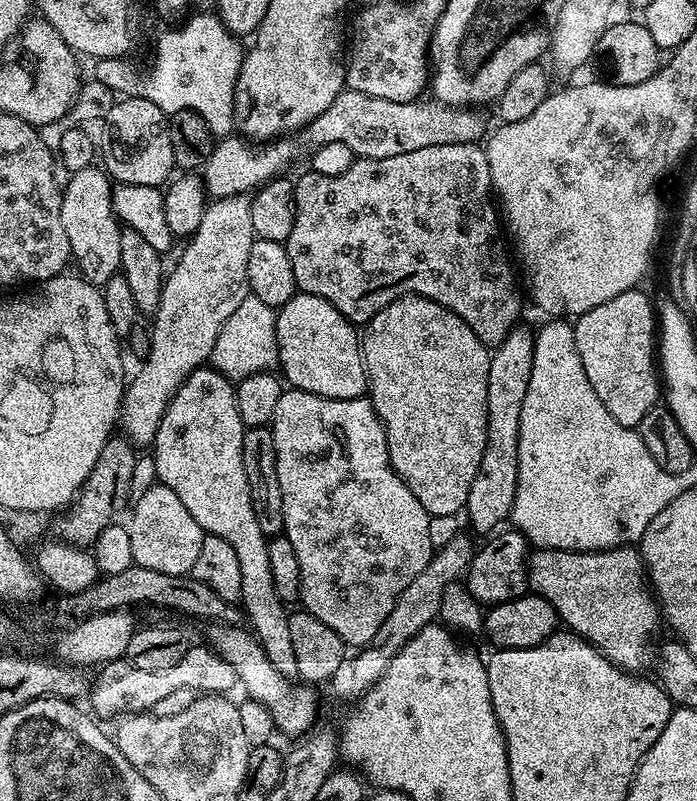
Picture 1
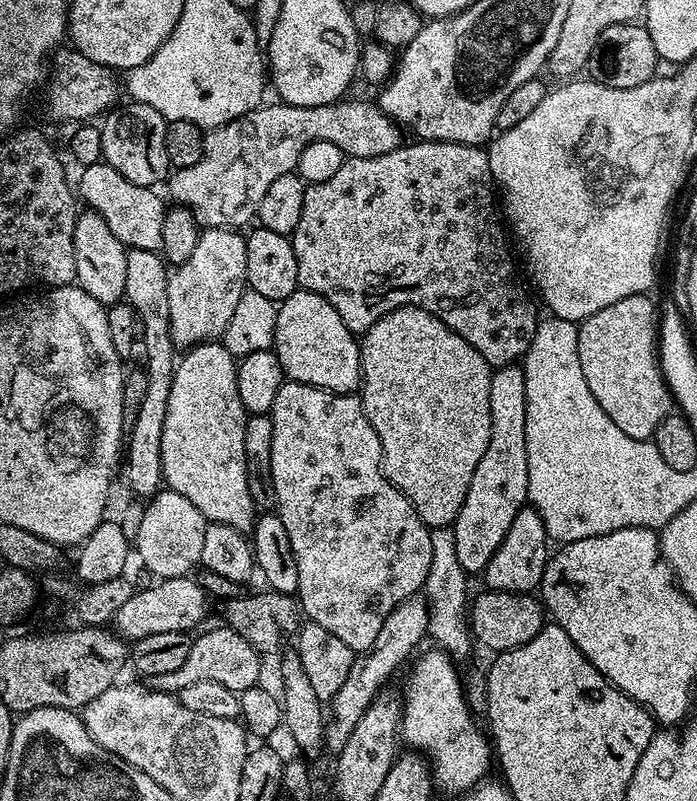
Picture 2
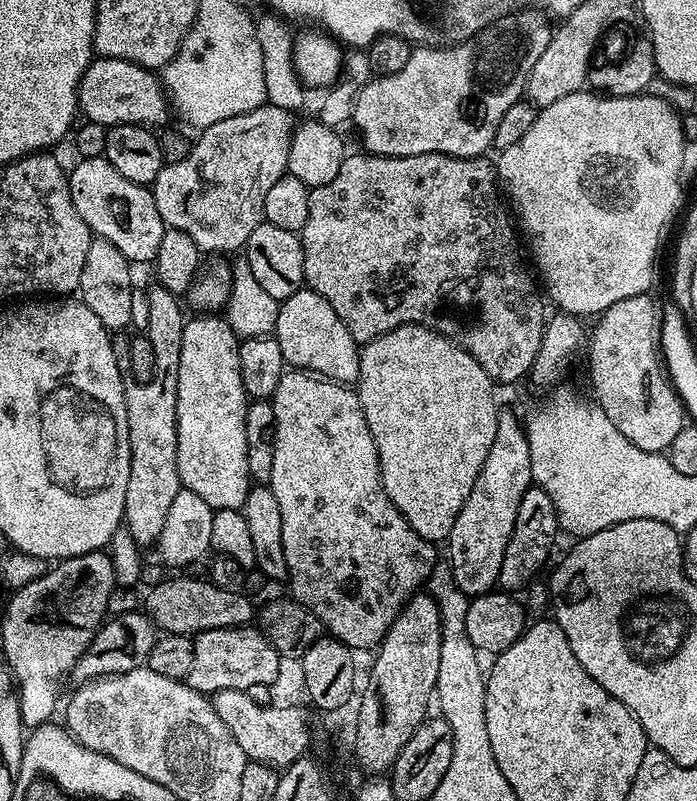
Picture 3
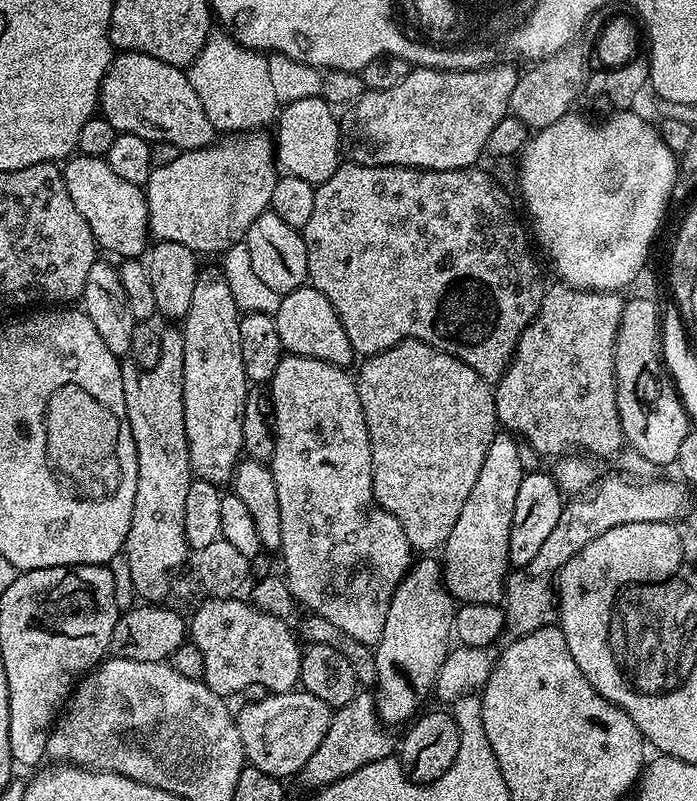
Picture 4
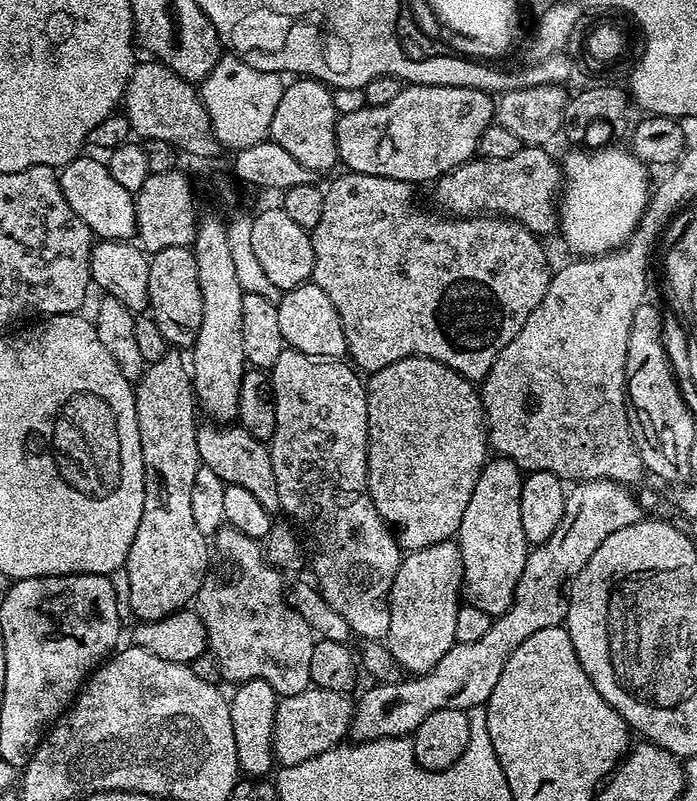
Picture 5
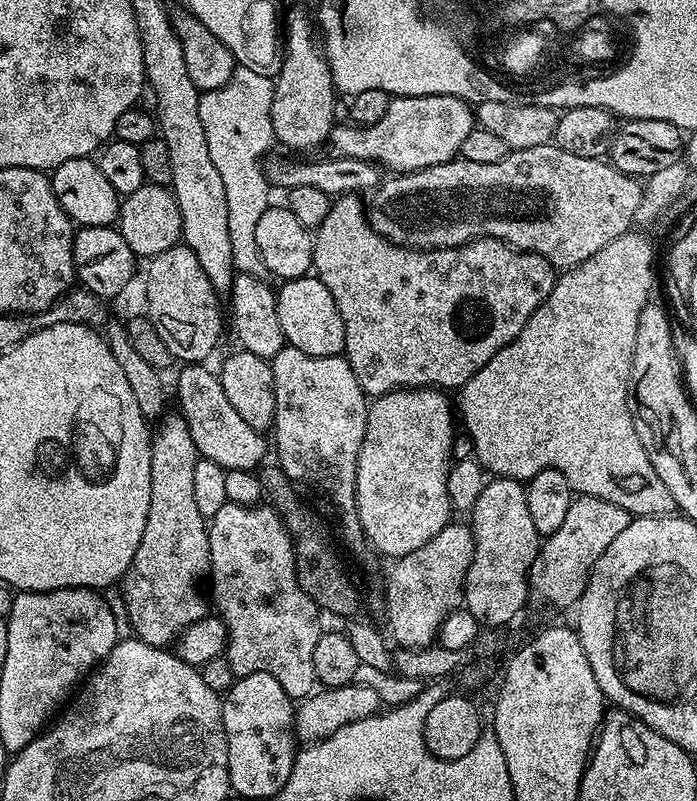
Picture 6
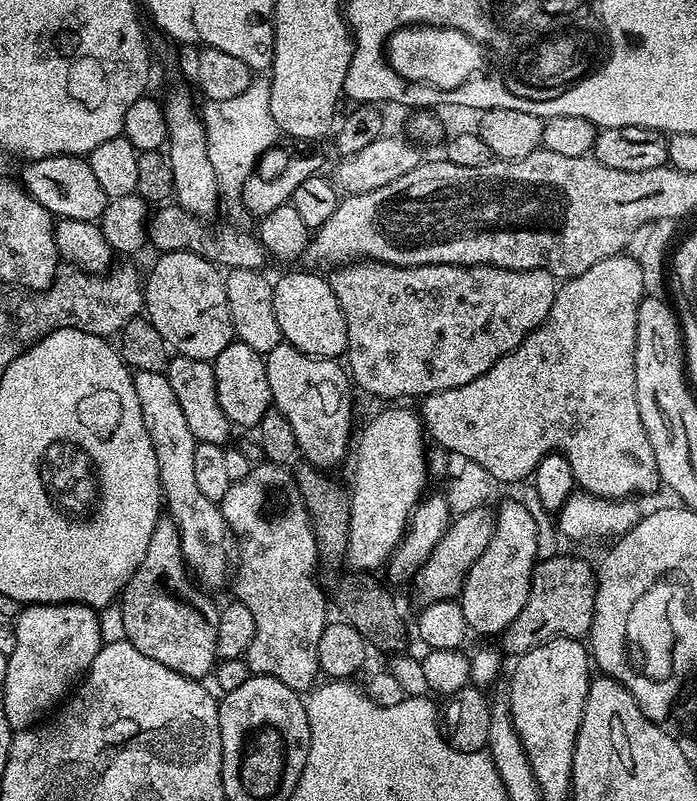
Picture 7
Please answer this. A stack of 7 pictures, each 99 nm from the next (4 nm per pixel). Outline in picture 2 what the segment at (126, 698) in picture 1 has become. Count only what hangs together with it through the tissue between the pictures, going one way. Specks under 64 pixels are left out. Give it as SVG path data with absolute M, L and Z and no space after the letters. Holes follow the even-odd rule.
M219 626L220 628L212 628L209 632L204 632L200 637L195 637L190 646L190 654L186 654L186 662L182 662L182 666L178 666L178 670L170 670L170 674L162 674L161 676L151 677L150 684L157 692L170 692L177 694L186 686L191 686L196 682L218 682L222 686L226 686L230 691L237 694L246 691L248 687L254 687L261 683L260 679L260 660L261 653L254 650L254 646L250 646L250 642L246 642L246 638L242 638L242 634L234 634L234 630L230 630L227 626Z

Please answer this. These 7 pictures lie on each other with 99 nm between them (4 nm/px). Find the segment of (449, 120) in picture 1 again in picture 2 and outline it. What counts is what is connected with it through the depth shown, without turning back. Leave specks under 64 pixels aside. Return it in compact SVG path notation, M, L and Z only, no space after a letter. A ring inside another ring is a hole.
M341 99L337 103L320 106L296 106L275 102L247 112L244 116L234 118L222 126L211 129L205 135L202 158L194 162L194 166L177 168L167 177L168 192L181 208L189 208L194 214L197 224L207 228L229 228L240 230L243 224L251 225L256 220L258 202L266 195L270 182L274 178L282 178L287 172L295 173L298 158L302 158L302 150L310 146L310 142L334 142L345 157L374 158L382 154L390 154L401 147L402 129L396 121L391 120L380 108L379 103L368 100Z

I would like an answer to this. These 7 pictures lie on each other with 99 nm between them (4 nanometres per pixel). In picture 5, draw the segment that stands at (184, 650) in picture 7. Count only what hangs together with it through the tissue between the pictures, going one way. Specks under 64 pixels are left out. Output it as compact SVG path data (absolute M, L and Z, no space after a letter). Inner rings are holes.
M170 350L149 370L135 381L136 413L138 414L138 434L142 442L142 462L144 463L144 501L142 502L142 522L138 522L138 534L130 546L130 554L124 563L123 572L130 574L130 606L137 621L161 620L170 614L187 608L193 603L198 590L206 583L208 572L209 537L198 530L194 523L194 513L190 507L190 493L194 491L194 474L202 467L198 454L196 429L198 401L196 389L192 387L189 365L176 350Z

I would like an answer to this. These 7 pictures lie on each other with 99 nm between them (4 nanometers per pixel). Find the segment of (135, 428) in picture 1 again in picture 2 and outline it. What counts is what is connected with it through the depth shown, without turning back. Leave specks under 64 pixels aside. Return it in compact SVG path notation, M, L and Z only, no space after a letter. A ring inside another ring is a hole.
M203 229L193 253L186 262L177 265L169 273L167 297L169 299L170 334L177 349L187 350L195 344L214 342L223 337L237 312L238 301L246 291L246 244L247 239L235 229Z

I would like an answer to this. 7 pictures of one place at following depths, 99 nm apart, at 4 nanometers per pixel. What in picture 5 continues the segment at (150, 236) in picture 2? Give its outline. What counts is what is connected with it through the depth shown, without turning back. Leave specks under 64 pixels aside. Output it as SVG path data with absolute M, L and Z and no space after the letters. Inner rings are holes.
M81 154L58 172L62 194L70 202L70 210L90 226L93 237L101 240L132 240L136 236L136 202L133 193L113 178L103 159Z

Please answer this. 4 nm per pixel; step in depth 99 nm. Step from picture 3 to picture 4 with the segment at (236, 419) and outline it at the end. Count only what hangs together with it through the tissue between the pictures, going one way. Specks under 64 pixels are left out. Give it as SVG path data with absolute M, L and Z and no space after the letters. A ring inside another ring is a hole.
M201 267L196 273L190 310L182 318L186 342L182 398L193 477L217 486L231 481L244 450L242 410L246 406L250 381L246 366L242 366L241 315L223 271L219 267Z

